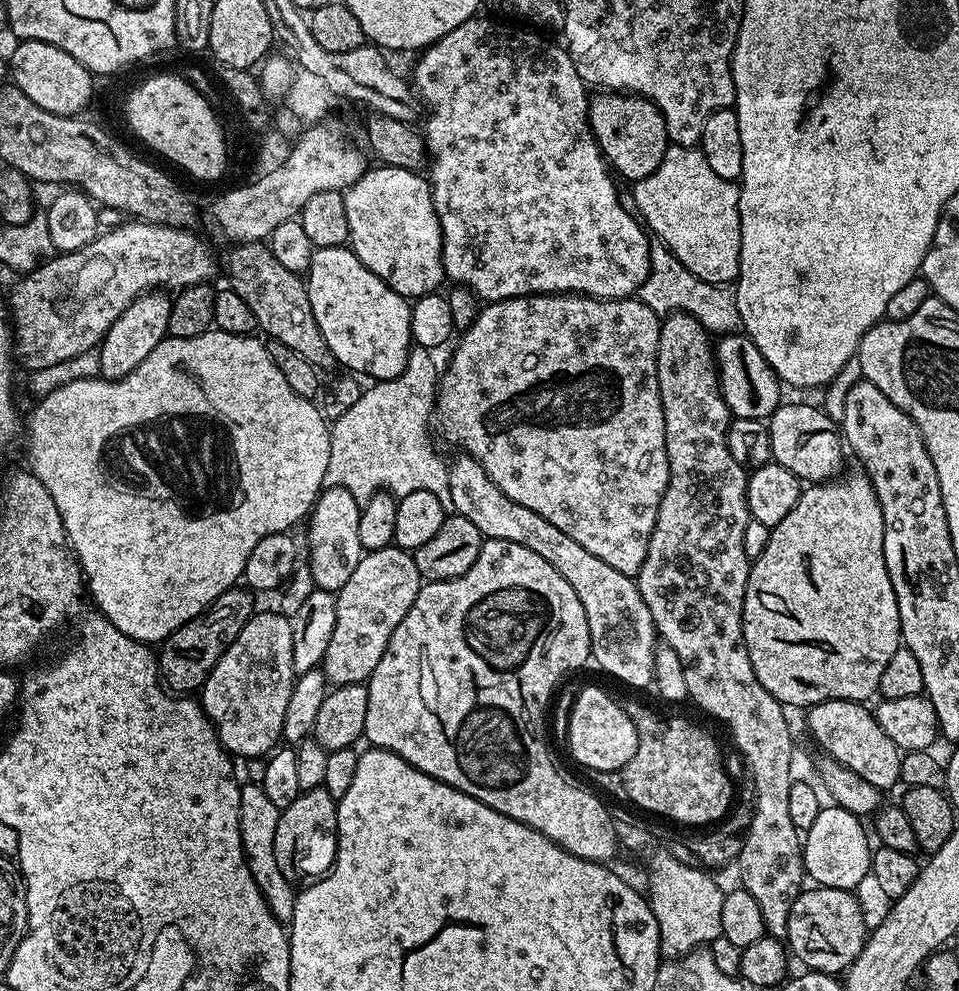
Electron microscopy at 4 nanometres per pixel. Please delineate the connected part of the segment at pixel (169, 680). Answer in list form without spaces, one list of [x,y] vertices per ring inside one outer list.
[[[233,586],[220,595],[202,614],[186,622],[158,648],[158,667],[161,681],[173,693],[192,694],[204,687],[207,676],[214,670],[215,664],[223,656],[239,632],[246,626],[254,613],[253,593],[244,586]]]

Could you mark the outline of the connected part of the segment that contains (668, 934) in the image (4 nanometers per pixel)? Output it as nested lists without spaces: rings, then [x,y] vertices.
[[[666,850],[656,851],[648,860],[648,892],[646,891],[646,898],[651,906],[652,913],[655,916],[655,920],[658,922],[659,938],[660,938],[660,953],[665,958],[682,958],[688,955],[695,948],[703,947],[704,945],[710,944],[712,940],[721,935],[721,922],[722,922],[722,902],[724,901],[723,887],[719,887],[717,882],[710,876],[705,869],[695,866],[690,866],[691,863],[678,859],[675,853]]]

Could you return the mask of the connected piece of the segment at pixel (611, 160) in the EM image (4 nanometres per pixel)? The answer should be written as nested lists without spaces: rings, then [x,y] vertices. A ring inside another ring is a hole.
[[[600,90],[588,101],[588,121],[604,159],[628,182],[646,178],[646,174],[654,174],[654,170],[658,170],[670,141],[668,124],[654,102],[645,96]]]

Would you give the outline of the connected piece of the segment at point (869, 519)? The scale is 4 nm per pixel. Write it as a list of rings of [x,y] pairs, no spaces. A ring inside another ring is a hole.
[[[863,470],[845,471],[844,480],[833,478],[827,482],[816,482],[801,491],[798,502],[794,502],[794,510],[782,518],[769,531],[766,550],[751,561],[746,582],[746,594],[742,606],[742,634],[744,645],[750,654],[750,666],[754,666],[754,675],[758,682],[766,686],[774,698],[789,709],[801,708],[807,710],[814,704],[827,700],[859,700],[868,702],[877,695],[882,682],[882,670],[890,663],[890,658],[902,647],[900,639],[900,619],[898,618],[898,602],[894,598],[894,586],[890,586],[890,574],[886,570],[884,557],[884,519],[882,506],[872,489],[868,473]]]

